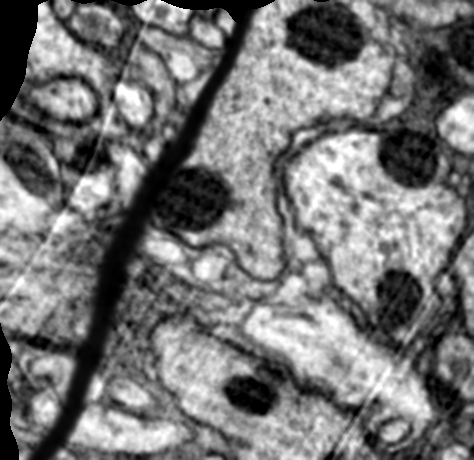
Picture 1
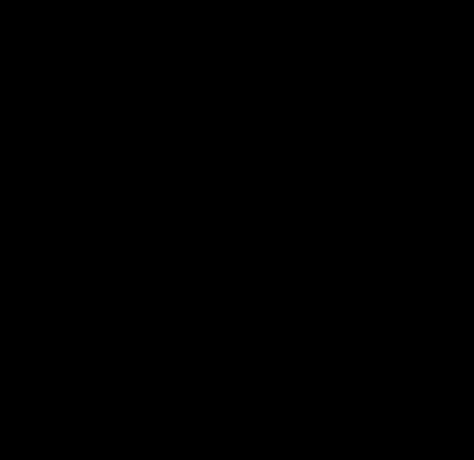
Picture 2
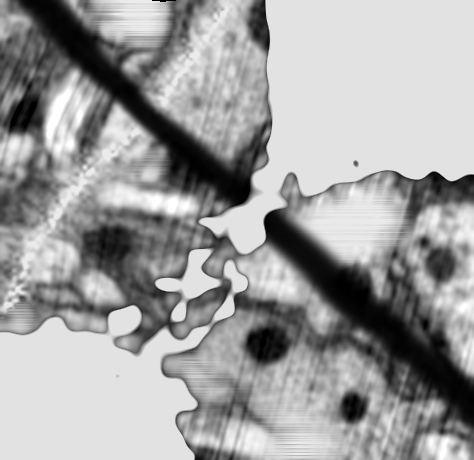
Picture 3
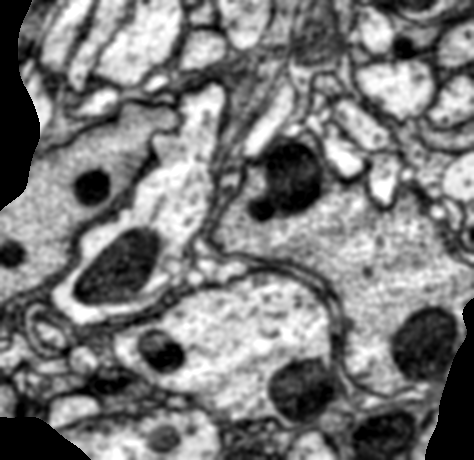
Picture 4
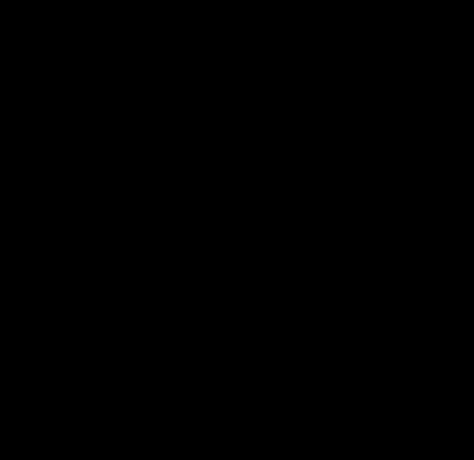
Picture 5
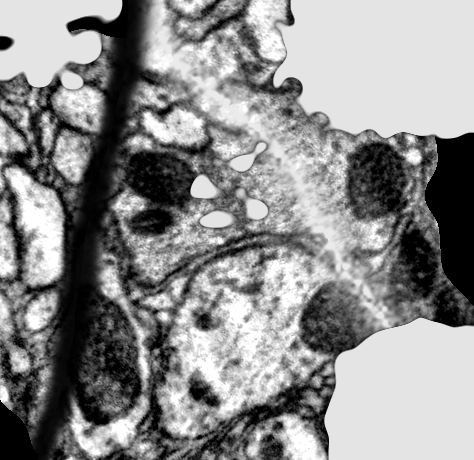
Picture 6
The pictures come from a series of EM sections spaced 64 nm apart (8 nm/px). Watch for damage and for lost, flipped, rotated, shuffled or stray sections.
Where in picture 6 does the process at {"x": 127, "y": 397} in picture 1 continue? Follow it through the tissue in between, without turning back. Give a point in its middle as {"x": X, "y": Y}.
{"x": 44, "y": 307}

